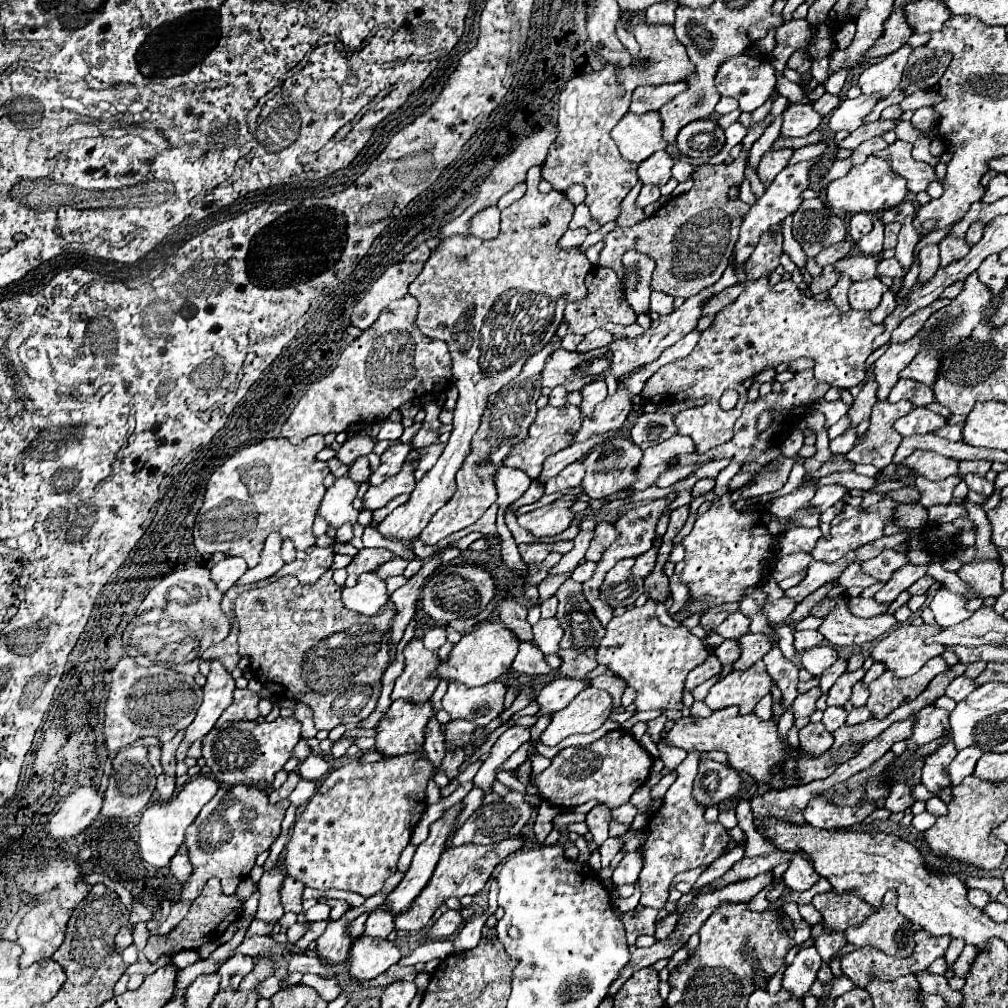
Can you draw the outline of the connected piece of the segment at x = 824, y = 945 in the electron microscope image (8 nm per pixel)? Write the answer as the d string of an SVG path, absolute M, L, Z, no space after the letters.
M824 924L812 926L812 936L816 938L816 950L822 956L824 964L830 966L830 962L840 954L840 950L848 944L844 938L844 932L826 932Z

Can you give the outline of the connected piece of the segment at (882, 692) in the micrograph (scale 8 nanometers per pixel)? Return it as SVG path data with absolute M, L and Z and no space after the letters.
M942 656L932 658L926 666L922 666L916 674L908 678L896 678L894 672L886 670L868 686L870 698L866 702L866 708L876 720L882 720L898 706L912 702L918 694L922 694L922 690L932 682L932 678L936 678L936 674L942 674L946 670L948 664Z

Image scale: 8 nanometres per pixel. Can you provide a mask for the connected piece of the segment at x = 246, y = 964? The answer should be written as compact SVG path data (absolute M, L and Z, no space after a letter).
M232 954L218 970L218 974L222 976L220 988L238 988L242 978L246 974L250 974L250 970L254 968L254 960L250 956L242 956L242 954Z

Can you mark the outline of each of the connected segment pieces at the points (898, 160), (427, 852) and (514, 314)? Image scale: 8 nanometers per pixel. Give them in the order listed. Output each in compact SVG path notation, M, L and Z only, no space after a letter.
M896 140L886 150L876 152L878 158L888 158L892 162L892 170L908 182L908 190L918 194L930 186L930 182L938 180L936 170L930 164L918 162L912 158L912 144Z
M456 802L452 808L448 808L440 820L436 820L430 826L428 838L416 848L416 854L412 858L412 864L404 876L404 880L398 884L398 888L388 896L392 914L400 914L410 908L410 902L422 892L422 888L428 884L442 852L444 842L454 832L454 818L458 818L458 810L462 810L462 802Z
M534 166L528 172L526 180L526 196L514 202L510 208L502 210L500 234L494 240L478 240L474 236L450 236L444 238L438 248L432 252L428 262L424 264L422 274L410 284L410 294L418 300L418 318L416 324L422 334L430 338L444 340L450 348L452 356L452 374L454 384L460 392L456 410L454 410L454 430L450 440L440 454L434 468L430 468L422 480L416 482L416 488L410 500L398 506L380 526L382 536L394 536L410 548L410 540L414 540L430 522L430 518L440 510L456 490L456 472L460 470L466 454L470 452L470 442L474 432L478 430L478 422L482 418L482 410L486 408L488 396L498 392L504 384L514 380L530 354L542 350L546 342L556 334L566 304L574 300L582 300L586 296L584 278L592 268L590 260L584 256L580 248L564 250L558 246L558 240L568 230L568 224L574 214L574 204L566 198L566 194L552 190L550 194L538 192L542 180L541 167Z

